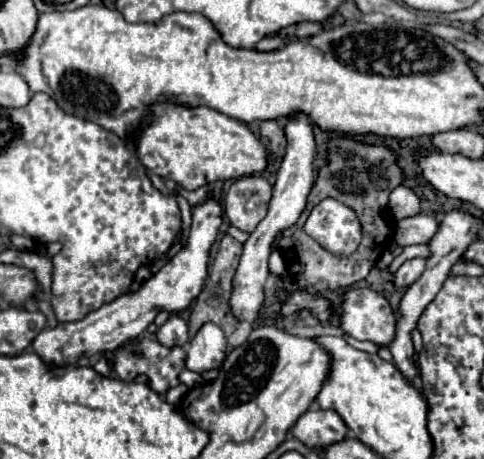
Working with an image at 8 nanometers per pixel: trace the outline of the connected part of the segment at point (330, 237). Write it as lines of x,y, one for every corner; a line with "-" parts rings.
327,198
313,208
305,222
305,232
325,250
349,256
361,242
361,224
351,208

